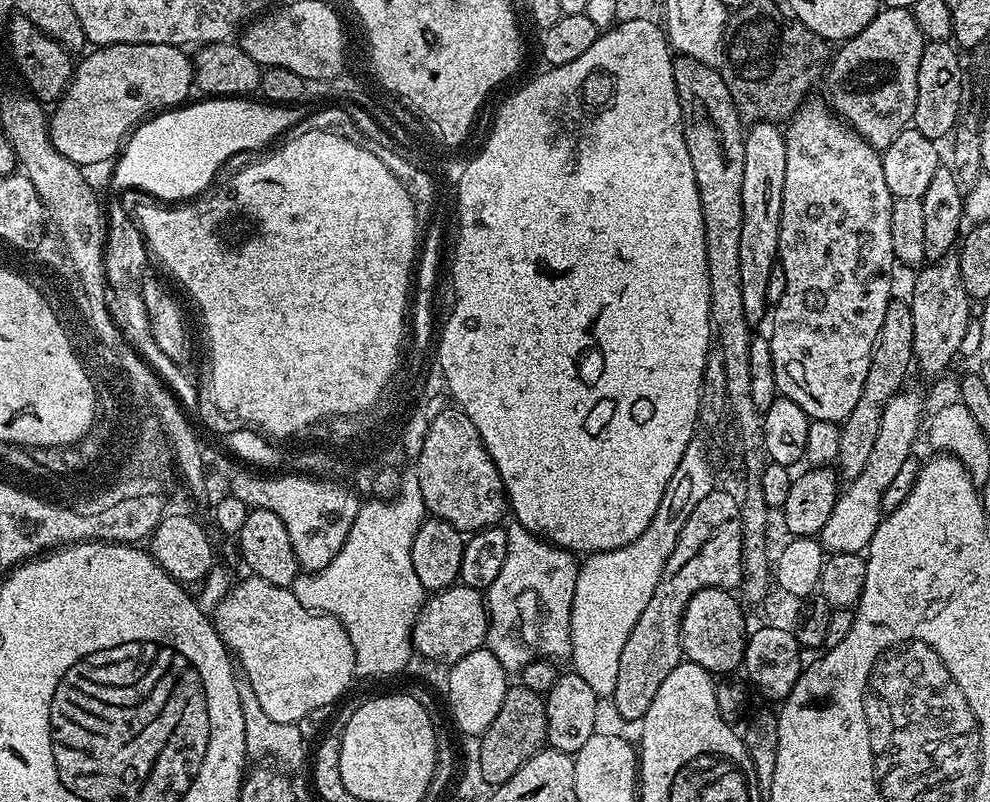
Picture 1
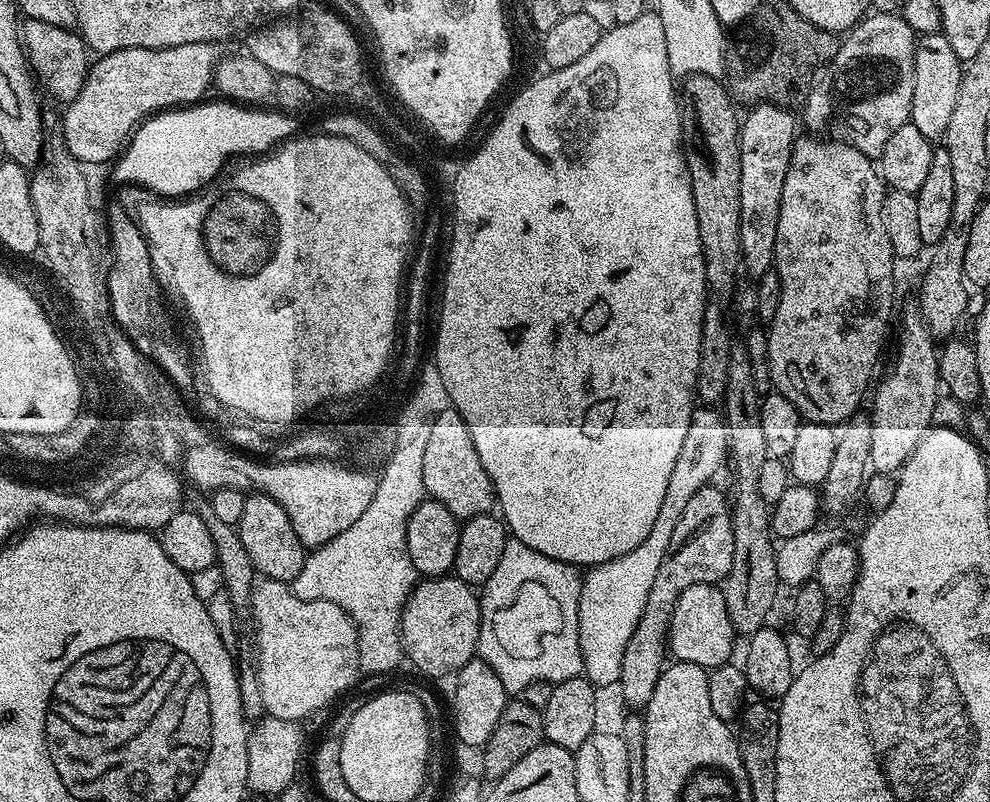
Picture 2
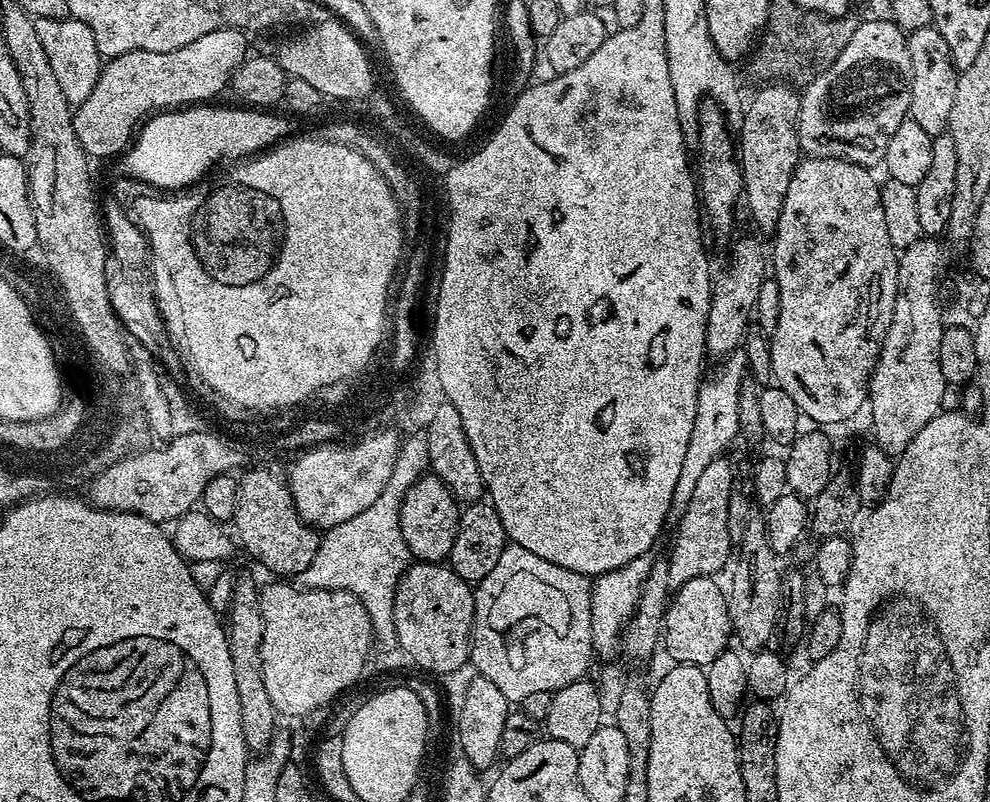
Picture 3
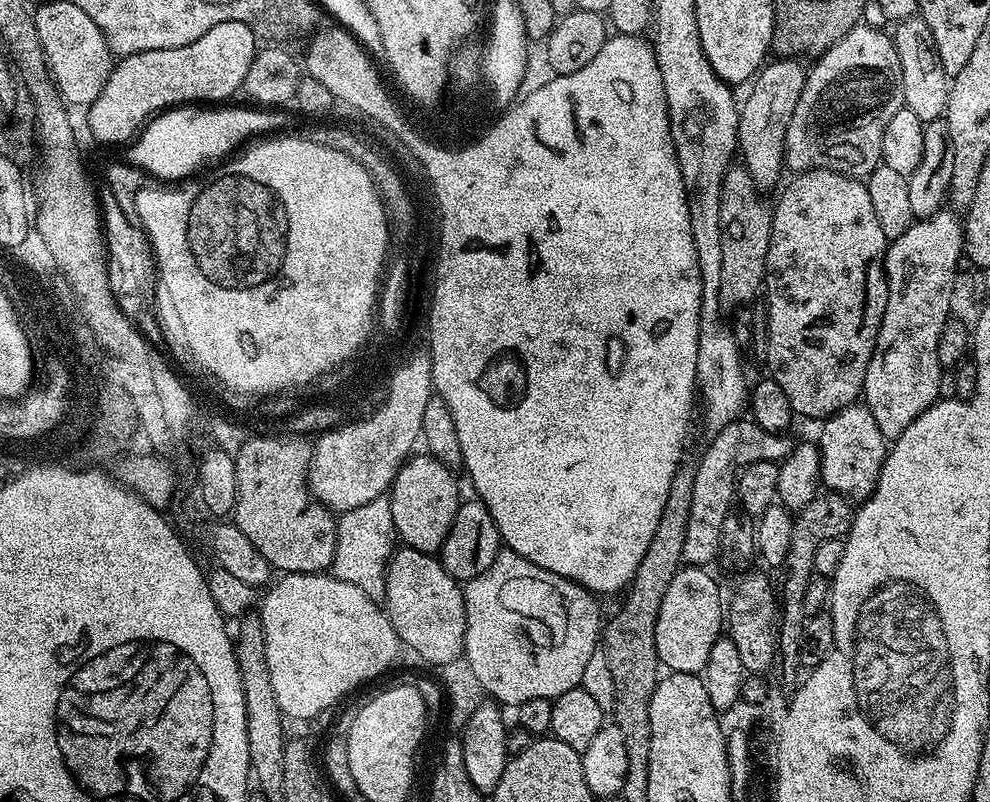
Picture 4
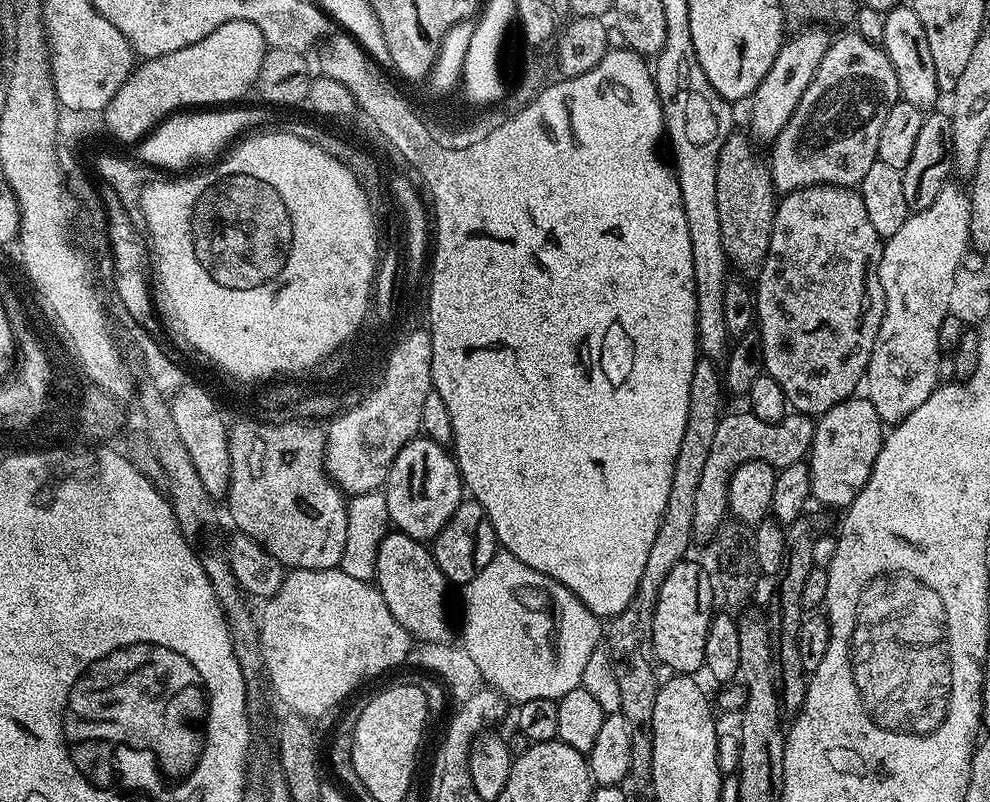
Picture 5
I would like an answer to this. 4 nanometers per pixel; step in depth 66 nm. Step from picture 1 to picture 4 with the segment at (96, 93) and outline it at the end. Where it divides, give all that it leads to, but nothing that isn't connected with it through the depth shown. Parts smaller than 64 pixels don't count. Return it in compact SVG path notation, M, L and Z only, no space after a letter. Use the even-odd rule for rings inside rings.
M221 22L214 26L214 30L202 34L198 42L190 42L190 46L178 46L178 50L146 50L123 57L113 67L106 86L102 86L102 94L98 94L93 104L87 105L88 128L92 131L93 138L100 144L127 145L153 116L169 108L188 106L193 102L227 101L224 100L227 96L239 93L244 87L246 70L250 70L250 62L254 62L258 51L256 39L258 40L256 29L248 24Z

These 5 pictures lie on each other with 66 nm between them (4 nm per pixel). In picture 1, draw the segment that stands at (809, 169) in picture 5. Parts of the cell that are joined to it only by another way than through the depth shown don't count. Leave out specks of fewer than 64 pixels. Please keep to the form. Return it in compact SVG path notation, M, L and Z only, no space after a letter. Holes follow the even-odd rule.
M881 7L880 11L854 38L843 41L839 45L840 53L833 55L830 67L826 72L828 80L828 96L826 104L841 120L852 125L870 146L883 150L911 125L914 118L914 102L918 102L918 62L922 62L922 50L925 46L922 30L918 30L918 22L914 22L911 11L906 8Z

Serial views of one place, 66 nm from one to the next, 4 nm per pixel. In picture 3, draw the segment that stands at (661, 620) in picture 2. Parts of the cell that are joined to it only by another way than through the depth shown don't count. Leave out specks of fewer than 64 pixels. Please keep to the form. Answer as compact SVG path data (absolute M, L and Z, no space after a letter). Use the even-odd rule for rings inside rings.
M727 459L710 462L694 485L694 494L686 510L679 513L680 525L676 528L676 541L672 553L666 557L668 583L673 589L681 588L690 578L715 577L716 571L728 560L728 551L733 551L734 536L728 533L728 491L732 488L732 468Z

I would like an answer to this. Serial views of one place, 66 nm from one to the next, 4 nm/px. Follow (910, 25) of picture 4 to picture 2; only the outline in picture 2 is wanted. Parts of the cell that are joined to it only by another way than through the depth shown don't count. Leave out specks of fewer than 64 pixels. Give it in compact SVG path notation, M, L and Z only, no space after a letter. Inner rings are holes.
M940 32L929 36L920 36L914 50L914 98L910 106L910 123L918 126L921 134L926 134L930 141L939 141L950 126L950 117L958 99L958 86L962 86L964 68L950 47L950 42Z

